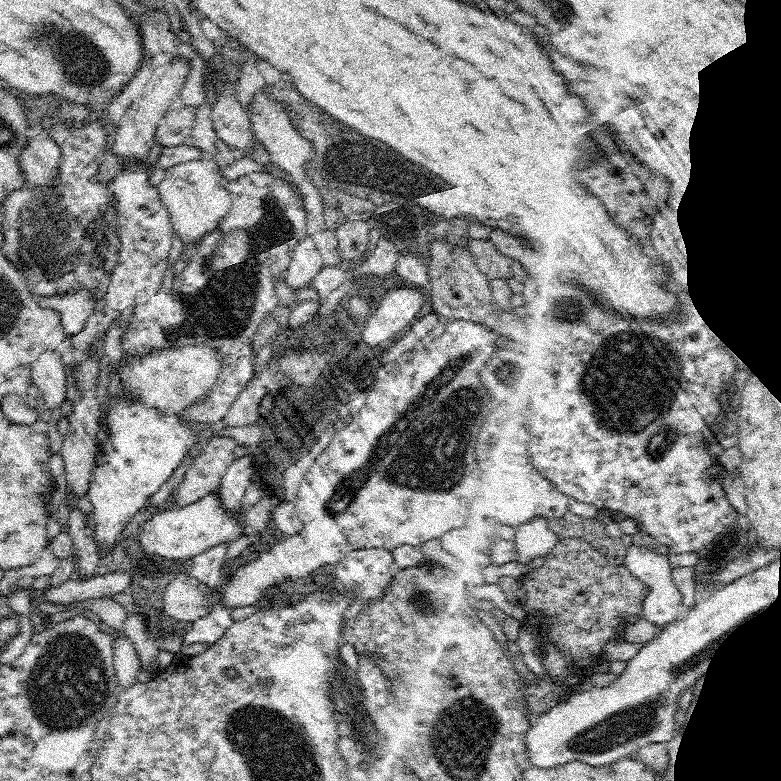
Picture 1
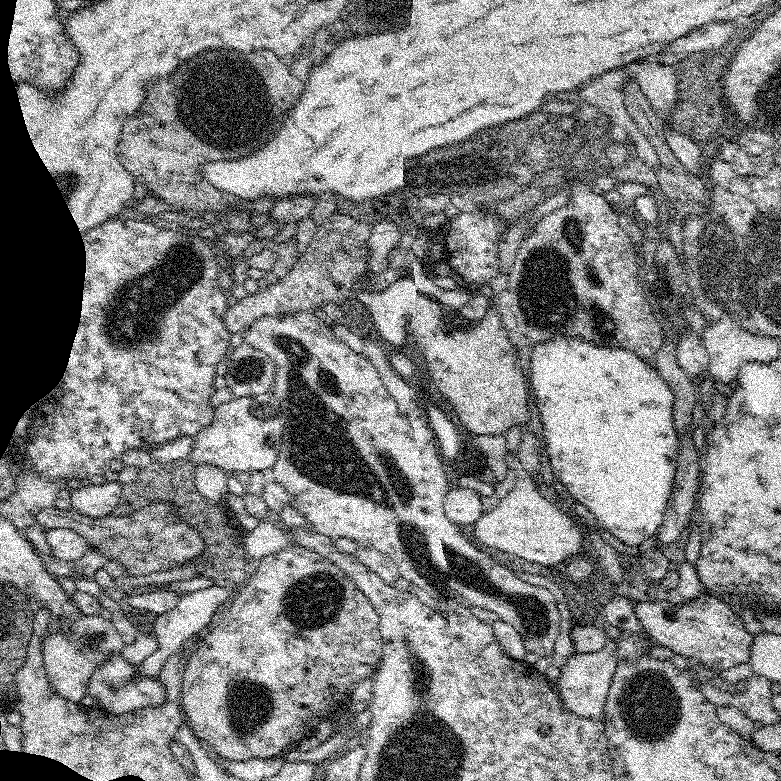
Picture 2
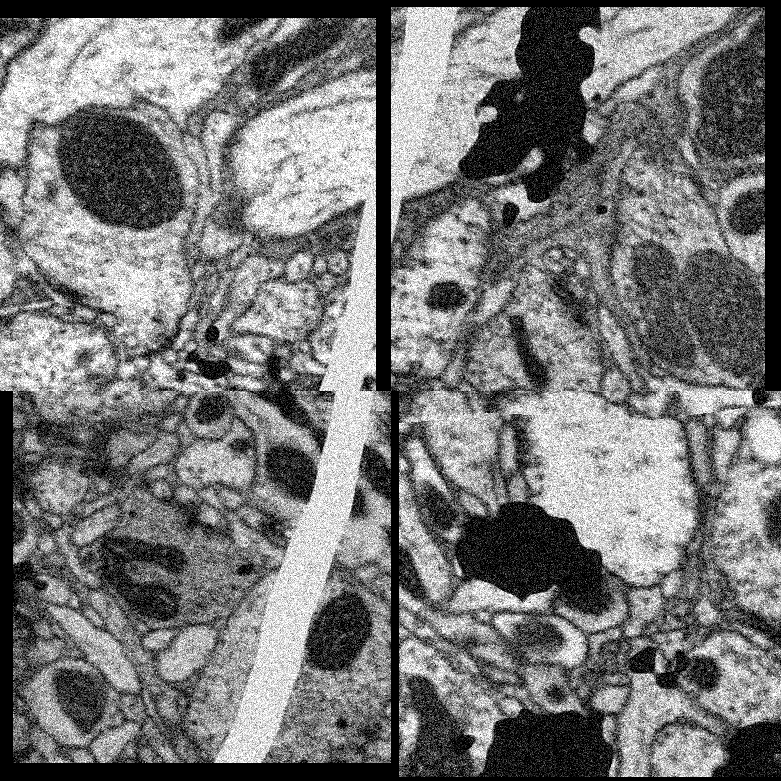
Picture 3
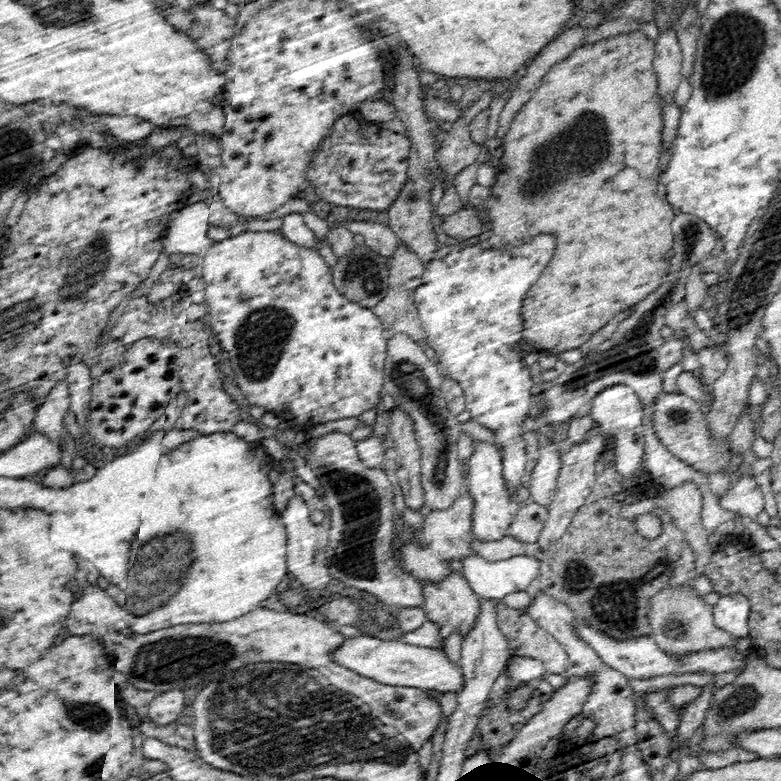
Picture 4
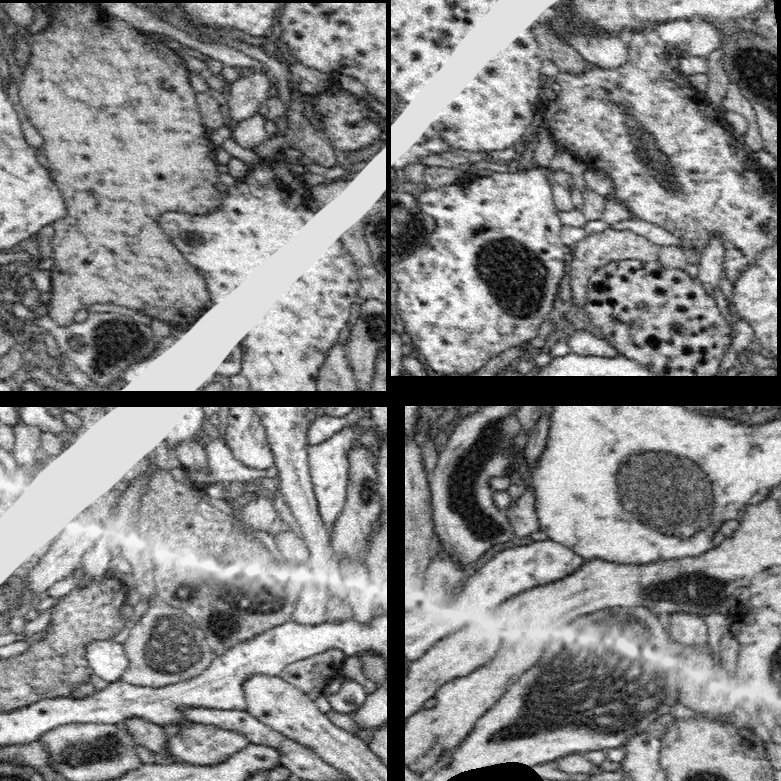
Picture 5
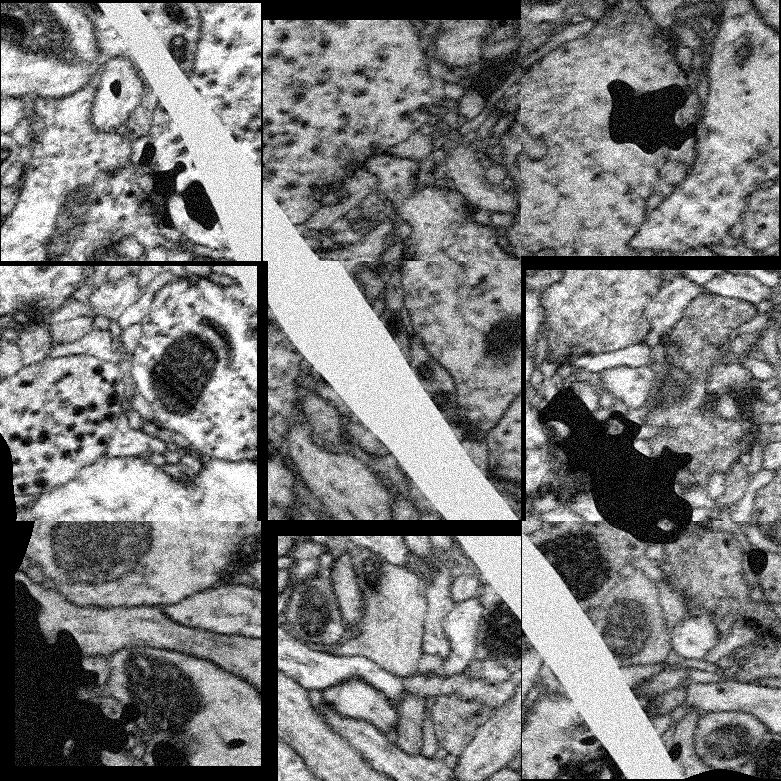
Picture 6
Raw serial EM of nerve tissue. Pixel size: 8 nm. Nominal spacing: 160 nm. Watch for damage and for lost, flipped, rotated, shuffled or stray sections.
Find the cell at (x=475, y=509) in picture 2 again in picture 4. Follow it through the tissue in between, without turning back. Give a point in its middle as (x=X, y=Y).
(x=305, y=552)

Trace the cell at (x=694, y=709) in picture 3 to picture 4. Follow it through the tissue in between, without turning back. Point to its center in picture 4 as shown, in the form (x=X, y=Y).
(x=163, y=710)

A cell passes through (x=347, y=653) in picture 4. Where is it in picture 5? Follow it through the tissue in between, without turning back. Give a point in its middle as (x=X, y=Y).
(x=451, y=660)

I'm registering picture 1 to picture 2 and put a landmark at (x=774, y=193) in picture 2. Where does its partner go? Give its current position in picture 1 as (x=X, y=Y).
(x=33, y=151)

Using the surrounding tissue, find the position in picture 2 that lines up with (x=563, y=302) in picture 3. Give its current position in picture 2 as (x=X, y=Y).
(x=641, y=251)

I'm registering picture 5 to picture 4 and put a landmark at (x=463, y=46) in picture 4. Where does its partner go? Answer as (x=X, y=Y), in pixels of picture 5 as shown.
(x=208, y=9)

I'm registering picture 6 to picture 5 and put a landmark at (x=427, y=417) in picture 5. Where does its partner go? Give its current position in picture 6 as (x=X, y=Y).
(x=329, y=456)

